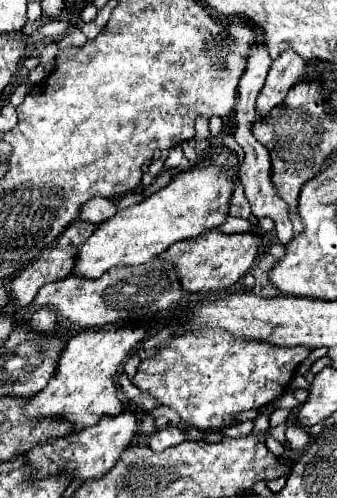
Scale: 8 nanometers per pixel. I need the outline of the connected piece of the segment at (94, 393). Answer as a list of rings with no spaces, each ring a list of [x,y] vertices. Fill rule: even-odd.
[[[130,326],[116,330],[88,330],[72,336],[58,358],[58,368],[52,380],[42,390],[42,414],[62,416],[62,420],[72,426],[72,432],[94,426],[104,416],[120,414],[124,406],[120,398],[120,388],[114,378],[124,364],[128,352],[142,338],[144,330]]]

